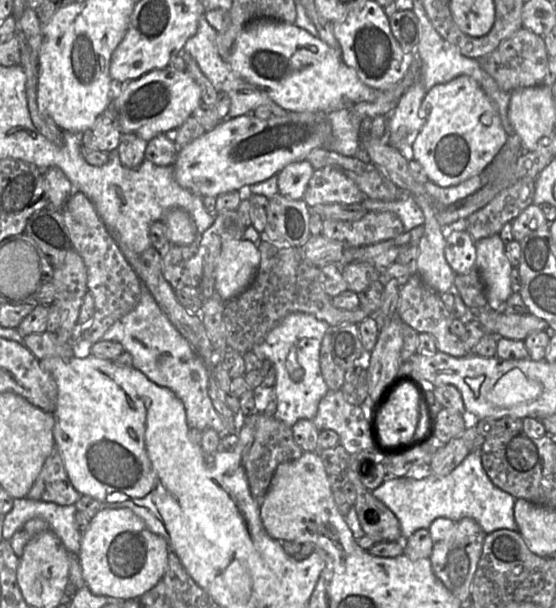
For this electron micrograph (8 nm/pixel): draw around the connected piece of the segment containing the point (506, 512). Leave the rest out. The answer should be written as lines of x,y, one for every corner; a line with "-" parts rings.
481,449
471,451
450,474
444,477
432,474
430,469
417,472
410,477
388,477
371,492
398,519
402,542
418,529
429,529
431,523
440,517
454,522
472,518
486,534
499,529
519,532
513,512
516,499
491,482
482,465

